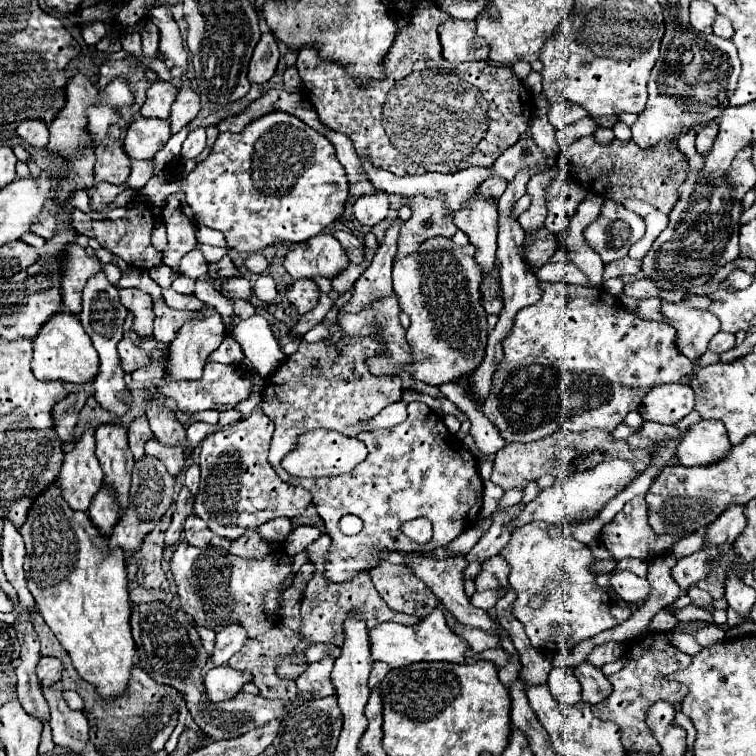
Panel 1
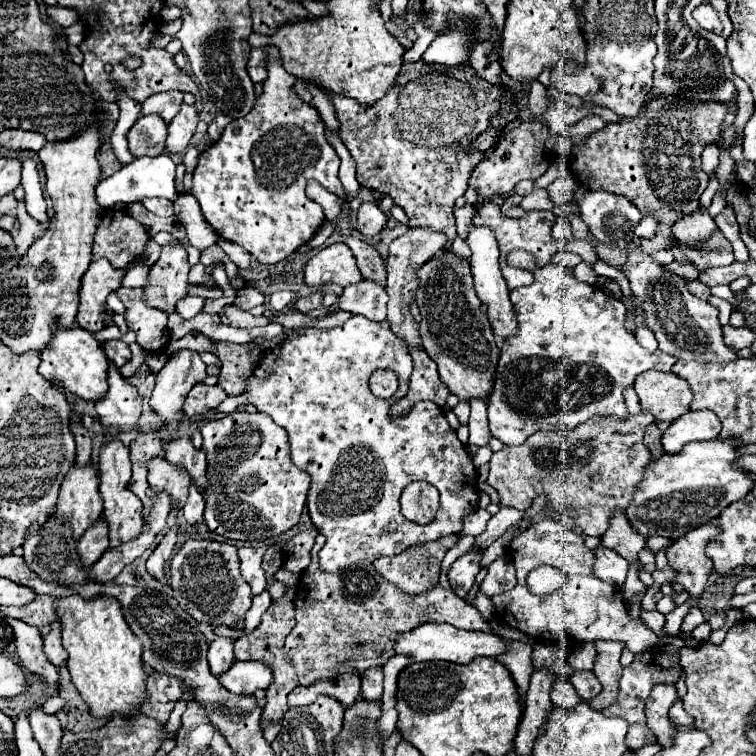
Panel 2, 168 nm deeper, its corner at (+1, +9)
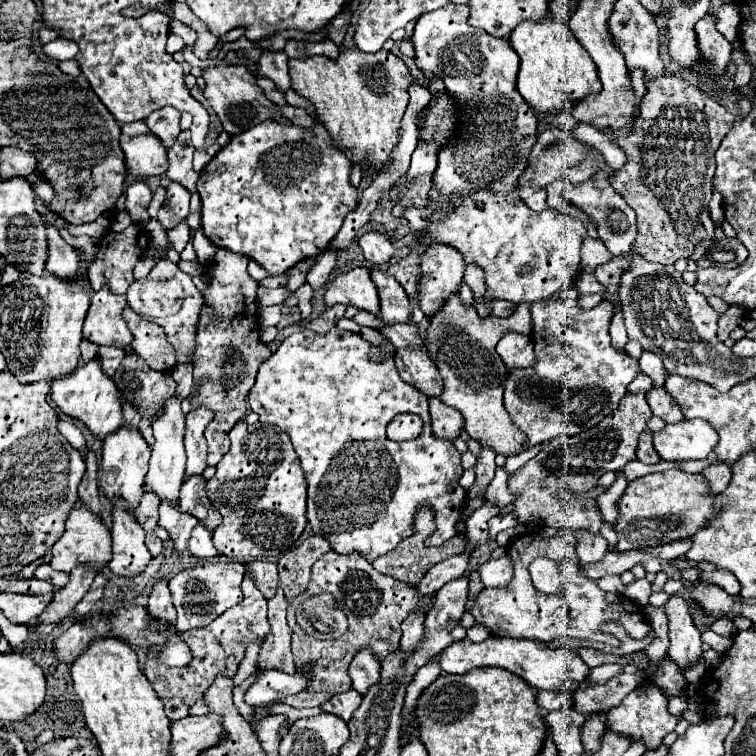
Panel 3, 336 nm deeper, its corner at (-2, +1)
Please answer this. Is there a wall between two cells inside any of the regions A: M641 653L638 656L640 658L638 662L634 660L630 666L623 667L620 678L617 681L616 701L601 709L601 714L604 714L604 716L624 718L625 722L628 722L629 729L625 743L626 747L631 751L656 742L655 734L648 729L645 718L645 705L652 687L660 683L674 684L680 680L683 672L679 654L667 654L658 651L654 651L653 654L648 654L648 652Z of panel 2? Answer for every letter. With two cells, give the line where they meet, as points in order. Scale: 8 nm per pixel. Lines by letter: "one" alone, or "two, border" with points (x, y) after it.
A: one

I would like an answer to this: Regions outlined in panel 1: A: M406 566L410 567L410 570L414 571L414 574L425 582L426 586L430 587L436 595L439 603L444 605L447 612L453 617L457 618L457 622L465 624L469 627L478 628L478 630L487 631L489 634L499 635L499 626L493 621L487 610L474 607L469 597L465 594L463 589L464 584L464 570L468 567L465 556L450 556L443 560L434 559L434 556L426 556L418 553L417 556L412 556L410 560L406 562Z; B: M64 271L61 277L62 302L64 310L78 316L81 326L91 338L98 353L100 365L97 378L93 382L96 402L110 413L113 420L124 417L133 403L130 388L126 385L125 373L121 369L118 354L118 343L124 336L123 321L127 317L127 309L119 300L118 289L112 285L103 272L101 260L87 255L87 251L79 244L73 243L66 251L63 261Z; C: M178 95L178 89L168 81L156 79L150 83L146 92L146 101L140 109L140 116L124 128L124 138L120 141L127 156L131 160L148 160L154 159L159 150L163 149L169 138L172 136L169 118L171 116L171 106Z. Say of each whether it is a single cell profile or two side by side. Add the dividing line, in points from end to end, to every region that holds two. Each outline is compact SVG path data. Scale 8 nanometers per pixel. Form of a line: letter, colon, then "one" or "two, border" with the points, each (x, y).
A: one
B: two, border (102, 271), (97, 271), (85, 282), (81, 292), (81, 309), (78, 315)
C: two, border (140, 116), (154, 117), (167, 120)

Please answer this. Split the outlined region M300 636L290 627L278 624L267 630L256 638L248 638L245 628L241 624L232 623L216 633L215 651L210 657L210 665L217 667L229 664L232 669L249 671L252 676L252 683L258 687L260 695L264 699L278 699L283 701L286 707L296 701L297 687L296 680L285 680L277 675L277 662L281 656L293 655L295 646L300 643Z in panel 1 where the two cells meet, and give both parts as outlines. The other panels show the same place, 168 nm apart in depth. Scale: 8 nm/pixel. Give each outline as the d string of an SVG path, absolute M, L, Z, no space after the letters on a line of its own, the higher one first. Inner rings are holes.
M232 623L216 633L215 651L210 657L210 665L217 667L228 664L231 657L241 650L247 641L247 633L241 624Z
M279 623L278 626L272 627L272 630L267 630L264 634L257 635L256 638L248 638L241 650L231 657L228 664L232 669L249 671L252 683L258 687L260 695L264 699L278 699L283 701L286 707L289 707L298 698L296 680L282 679L280 675L277 675L276 668L279 658L293 655L295 646L300 641L300 636L296 631Z

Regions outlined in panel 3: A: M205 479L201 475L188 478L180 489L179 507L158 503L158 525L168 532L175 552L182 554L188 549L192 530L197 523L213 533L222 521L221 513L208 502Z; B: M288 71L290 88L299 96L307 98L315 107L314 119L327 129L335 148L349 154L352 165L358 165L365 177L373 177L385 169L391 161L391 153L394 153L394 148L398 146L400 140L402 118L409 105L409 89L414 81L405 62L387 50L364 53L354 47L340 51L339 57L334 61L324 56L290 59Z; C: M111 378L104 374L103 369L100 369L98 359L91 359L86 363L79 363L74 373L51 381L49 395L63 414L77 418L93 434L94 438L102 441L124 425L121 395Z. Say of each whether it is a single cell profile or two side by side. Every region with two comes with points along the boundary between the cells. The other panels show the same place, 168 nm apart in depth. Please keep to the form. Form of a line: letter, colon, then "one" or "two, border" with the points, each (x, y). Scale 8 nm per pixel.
A: two, border (177, 507), (190, 514), (198, 522)
B: one
C: one

